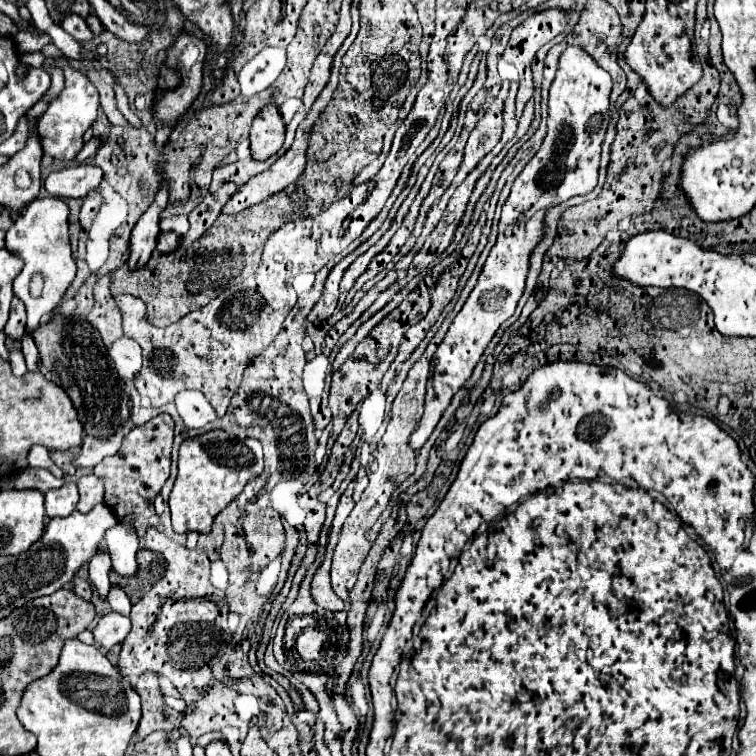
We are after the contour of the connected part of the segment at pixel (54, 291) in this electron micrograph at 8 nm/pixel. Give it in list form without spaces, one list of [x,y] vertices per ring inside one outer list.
[[[37,198],[19,214],[19,218],[7,230],[5,248],[25,262],[23,270],[13,280],[13,294],[27,306],[27,330],[37,328],[41,318],[61,302],[67,286],[75,278],[77,264],[71,254],[67,216],[69,208],[59,198]]]

